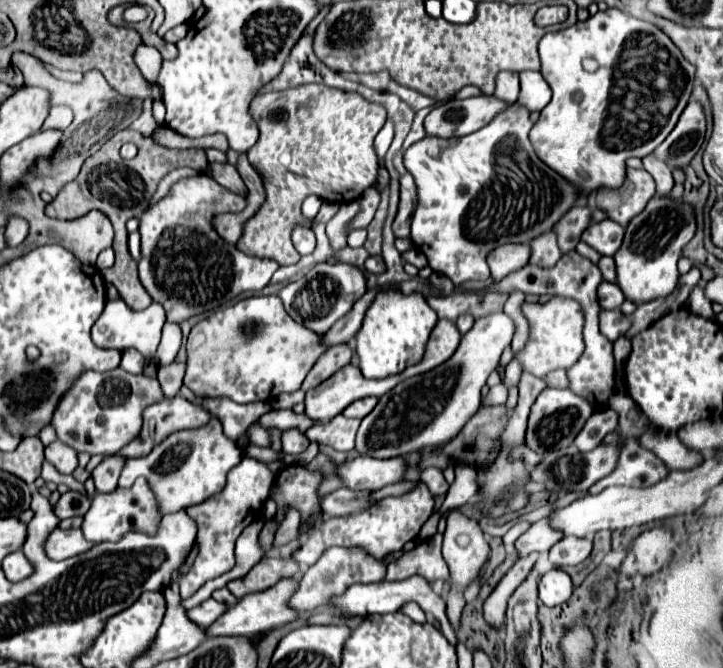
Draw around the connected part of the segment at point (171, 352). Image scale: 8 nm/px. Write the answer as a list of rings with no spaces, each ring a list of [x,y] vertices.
[[[165,323],[163,327],[163,337],[161,337],[161,343],[159,343],[159,349],[155,353],[155,363],[157,367],[163,367],[167,363],[171,363],[177,355],[181,347],[181,329],[179,325],[175,323]]]

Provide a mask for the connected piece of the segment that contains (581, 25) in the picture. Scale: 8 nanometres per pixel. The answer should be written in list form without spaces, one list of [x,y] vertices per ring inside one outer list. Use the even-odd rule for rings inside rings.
[[[607,9],[607,11],[599,11],[597,15],[589,17],[587,21],[579,21],[575,23],[573,27],[569,29],[563,29],[563,31],[555,31],[555,33],[547,33],[541,43],[539,43],[539,57],[541,57],[541,73],[545,77],[545,81],[549,83],[551,91],[553,91],[553,99],[551,103],[541,111],[541,117],[539,121],[533,125],[531,129],[531,143],[533,143],[533,149],[535,153],[539,155],[539,159],[543,163],[547,163],[551,169],[555,169],[559,175],[563,175],[567,181],[575,183],[579,189],[583,189],[583,195],[587,195],[589,191],[593,189],[599,189],[599,187],[611,187],[611,189],[617,189],[619,185],[623,185],[625,181],[625,161],[629,157],[645,157],[649,155],[657,145],[663,143],[663,139],[673,131],[679,115],[683,113],[687,101],[689,101],[689,95],[691,95],[691,89],[693,89],[693,79],[695,79],[695,67],[683,57],[683,53],[679,51],[679,47],[657,27],[657,25],[651,25],[647,21],[641,21],[637,17],[631,17],[627,13],[623,13],[621,9]],[[593,61],[595,67],[587,67],[585,63]]]

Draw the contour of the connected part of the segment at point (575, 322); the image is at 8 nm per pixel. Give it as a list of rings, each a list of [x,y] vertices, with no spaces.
[[[551,297],[545,305],[523,303],[523,313],[529,319],[529,343],[517,355],[523,371],[545,379],[551,371],[569,369],[583,355],[583,311],[575,299]]]

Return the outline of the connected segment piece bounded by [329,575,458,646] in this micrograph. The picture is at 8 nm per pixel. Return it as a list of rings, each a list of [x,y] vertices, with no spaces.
[[[417,575],[409,577],[409,579],[403,579],[403,581],[379,581],[379,583],[369,583],[369,585],[351,585],[343,595],[331,597],[329,605],[333,607],[333,613],[351,619],[351,617],[365,617],[365,615],[373,615],[373,613],[395,613],[405,603],[411,603],[411,601],[415,601],[429,617],[437,619],[445,638],[453,646],[457,645],[458,639],[455,631],[448,618],[445,617],[445,603],[443,603],[443,599],[433,593],[431,585],[423,577],[417,577]]]

